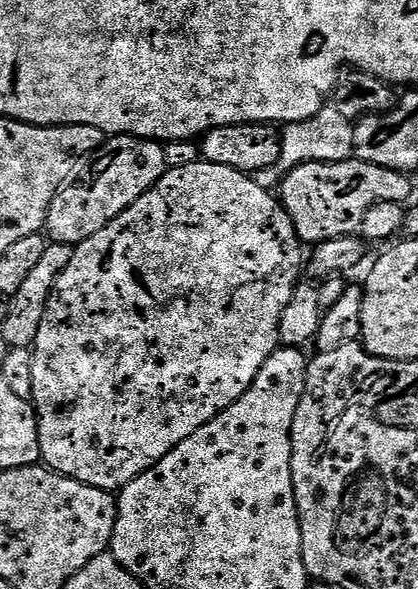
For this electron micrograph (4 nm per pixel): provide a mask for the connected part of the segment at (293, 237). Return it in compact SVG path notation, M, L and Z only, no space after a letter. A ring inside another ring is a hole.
M206 161L198 162L185 163L182 167L170 166L160 181L147 193L143 193L143 197L139 197L139 201L135 201L135 205L131 205L126 211L119 213L119 217L115 217L115 221L111 221L106 227L99 229L99 233L95 233L87 241L83 241L73 247L71 261L67 265L67 269L63 269L63 273L57 278L57 284L53 286L53 292L45 310L43 325L39 325L39 333L35 337L31 348L33 368L35 369L35 389L33 390L31 402L37 408L41 457L44 466L48 467L50 471L56 471L59 475L71 477L83 485L91 485L95 489L103 489L110 493L120 492L122 487L126 487L131 481L135 481L135 477L139 477L144 471L154 467L163 456L171 453L171 449L175 449L180 443L187 441L187 437L191 437L203 425L210 423L211 420L219 413L223 413L232 403L239 401L239 397L243 397L243 393L247 393L247 389L255 381L255 377L259 377L259 369L263 369L267 357L271 357L279 349L281 342L279 337L279 321L283 317L283 309L287 309L287 301L291 301L291 293L296 289L299 280L302 278L301 250L303 250L303 244L295 233L295 225L288 213L285 212L284 207L281 206L278 196L274 192L272 195L271 192L264 191L253 180L255 178L252 174L236 171L236 169L229 168L227 165L211 164Z

